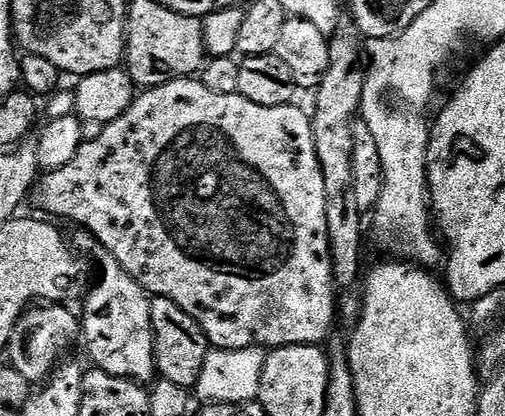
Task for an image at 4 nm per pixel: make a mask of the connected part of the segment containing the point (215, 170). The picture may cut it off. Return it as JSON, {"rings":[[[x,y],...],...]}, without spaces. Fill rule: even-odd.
{"rings":[[[181,78],[155,85],[141,91],[117,120],[105,124],[98,138],[84,141],[78,154],[74,154],[66,166],[43,173],[30,193],[31,203],[49,212],[44,213],[49,217],[61,216],[64,220],[81,224],[84,227],[81,229],[87,230],[93,241],[99,247],[101,244],[112,255],[109,257],[123,266],[126,274],[140,283],[145,292],[170,298],[170,302],[186,310],[186,314],[190,314],[190,318],[202,326],[212,348],[271,350],[291,344],[323,345],[333,335],[332,323],[336,316],[338,320],[338,285],[332,277],[330,238],[326,230],[326,182],[322,182],[318,150],[314,150],[312,118],[307,111],[296,107],[295,103],[258,106],[258,102],[250,102],[239,94],[214,94],[214,90],[196,78]]]}

